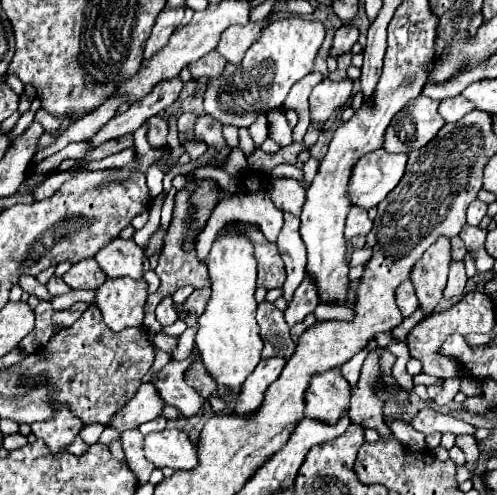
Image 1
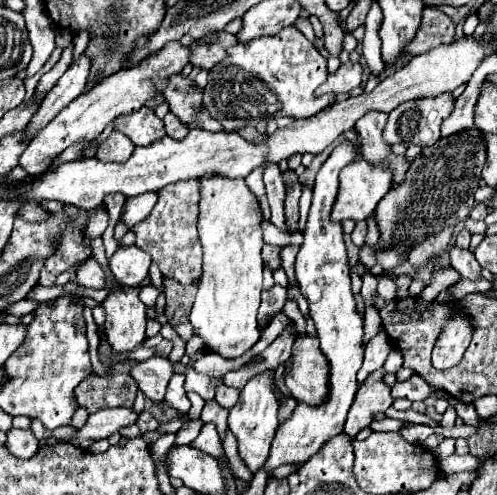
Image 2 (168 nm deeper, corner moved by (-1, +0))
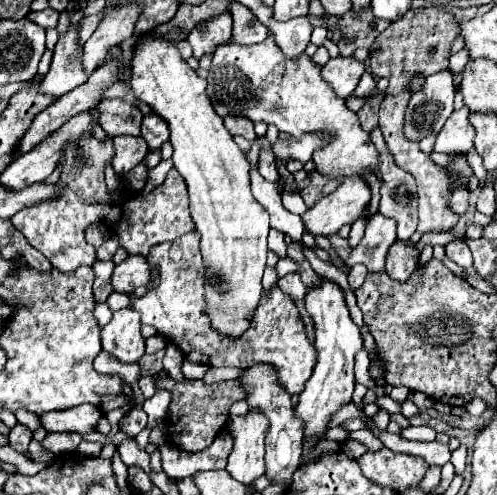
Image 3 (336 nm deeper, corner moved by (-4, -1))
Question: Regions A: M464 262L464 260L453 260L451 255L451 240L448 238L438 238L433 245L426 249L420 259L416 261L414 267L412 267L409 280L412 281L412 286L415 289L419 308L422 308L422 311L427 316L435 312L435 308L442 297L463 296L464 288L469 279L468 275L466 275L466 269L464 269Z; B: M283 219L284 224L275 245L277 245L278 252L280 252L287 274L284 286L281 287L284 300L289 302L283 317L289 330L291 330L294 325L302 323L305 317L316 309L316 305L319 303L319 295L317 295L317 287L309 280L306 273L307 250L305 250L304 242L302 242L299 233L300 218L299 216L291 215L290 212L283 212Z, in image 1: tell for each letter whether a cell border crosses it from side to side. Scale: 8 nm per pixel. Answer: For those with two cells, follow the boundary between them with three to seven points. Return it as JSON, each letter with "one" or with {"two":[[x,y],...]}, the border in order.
{"A":{"two":[[453,260],[449,264],[448,275],[442,292],[443,296]]},"B":{"two":[[306,274],[295,288],[289,302]]}}

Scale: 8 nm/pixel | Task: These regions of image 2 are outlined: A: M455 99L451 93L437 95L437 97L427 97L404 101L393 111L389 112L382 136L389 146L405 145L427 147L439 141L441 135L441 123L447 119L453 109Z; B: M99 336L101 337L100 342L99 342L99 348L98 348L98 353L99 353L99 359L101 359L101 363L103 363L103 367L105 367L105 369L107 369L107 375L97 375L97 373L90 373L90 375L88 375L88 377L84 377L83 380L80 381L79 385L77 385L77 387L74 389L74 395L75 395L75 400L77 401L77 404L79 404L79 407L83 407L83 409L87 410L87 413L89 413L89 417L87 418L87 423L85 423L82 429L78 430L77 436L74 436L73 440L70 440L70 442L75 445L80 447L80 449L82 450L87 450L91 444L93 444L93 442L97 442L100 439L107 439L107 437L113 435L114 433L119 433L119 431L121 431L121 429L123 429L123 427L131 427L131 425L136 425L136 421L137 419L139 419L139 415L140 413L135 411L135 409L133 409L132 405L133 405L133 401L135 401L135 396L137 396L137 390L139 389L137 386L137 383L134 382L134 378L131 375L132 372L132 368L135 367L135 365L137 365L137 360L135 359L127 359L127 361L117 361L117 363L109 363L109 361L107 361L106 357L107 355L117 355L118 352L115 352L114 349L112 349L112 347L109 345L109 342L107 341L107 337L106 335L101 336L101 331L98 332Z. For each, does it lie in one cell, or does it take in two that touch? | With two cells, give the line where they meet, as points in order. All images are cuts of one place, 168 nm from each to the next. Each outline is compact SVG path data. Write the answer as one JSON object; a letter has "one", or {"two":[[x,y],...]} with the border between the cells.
{"A":"one","B":{"two":[[131,406],[112,406],[96,410],[90,414]]}}

